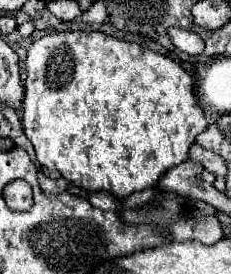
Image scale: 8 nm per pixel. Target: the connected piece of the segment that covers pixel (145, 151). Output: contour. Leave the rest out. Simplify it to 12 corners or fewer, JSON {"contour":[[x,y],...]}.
{"contour":[[102,31],[28,47],[42,167],[128,197],[206,131],[194,77]]}

